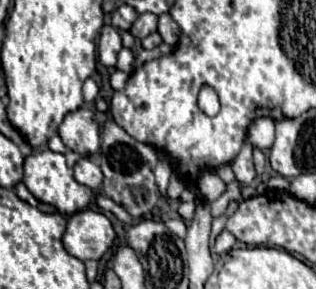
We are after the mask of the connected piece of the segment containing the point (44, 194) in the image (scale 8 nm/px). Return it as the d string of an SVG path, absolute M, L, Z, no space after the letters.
M51 150L33 152L33 154L29 154L29 156L25 158L25 178L23 178L23 184L29 188L29 192L31 192L37 200L55 206L55 208L57 208L61 214L65 214L65 216L71 216L71 214L75 214L75 212L79 212L79 210L85 210L85 208L95 200L95 194L93 194L91 188L77 184L75 178L73 178L73 166L75 166L75 162L77 162L79 158L83 157L84 156L75 154L75 152L67 152L67 154L55 154L55 152L51 152Z

